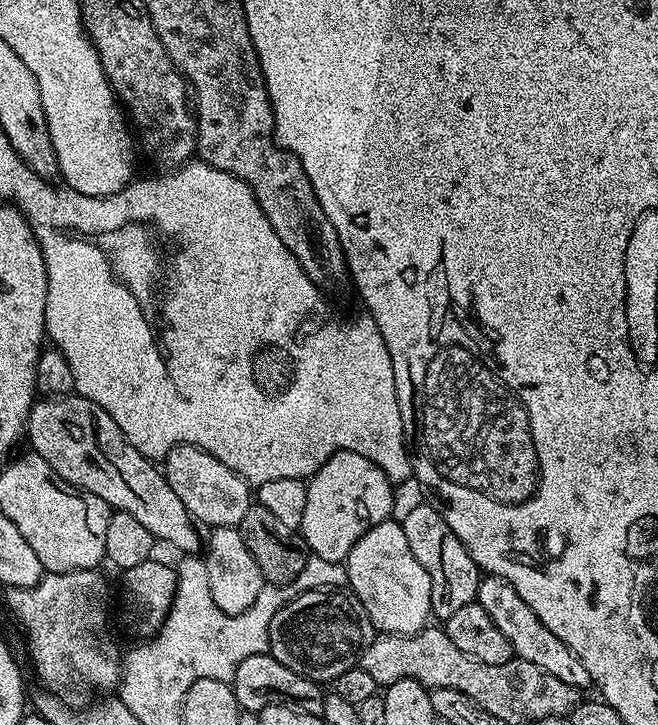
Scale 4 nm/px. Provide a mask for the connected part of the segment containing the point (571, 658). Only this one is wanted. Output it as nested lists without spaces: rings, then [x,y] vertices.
[[[485,575],[476,591],[475,603],[480,604],[482,610],[490,614],[490,618],[494,618],[494,626],[498,626],[502,634],[506,634],[506,642],[510,642],[513,653],[519,659],[534,662],[534,666],[542,666],[546,674],[554,674],[554,678],[571,684],[573,688],[587,690],[593,687],[586,666],[582,666],[582,662],[578,662],[572,651],[558,637],[550,634],[546,626],[542,626],[542,618],[538,618],[538,614],[534,614],[534,610],[530,610],[530,606],[522,602],[518,590],[514,590],[510,582],[506,582],[500,576]]]

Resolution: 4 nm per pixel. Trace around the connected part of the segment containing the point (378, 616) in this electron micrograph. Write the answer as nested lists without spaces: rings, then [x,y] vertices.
[[[387,520],[372,525],[369,530],[355,543],[344,561],[348,574],[348,584],[354,596],[364,608],[369,623],[382,634],[412,636],[427,627],[431,617],[430,576],[422,569],[422,564],[410,550],[403,525],[395,520]]]

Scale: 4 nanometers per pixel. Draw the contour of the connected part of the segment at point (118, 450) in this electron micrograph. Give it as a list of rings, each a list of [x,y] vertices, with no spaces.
[[[75,394],[37,399],[28,415],[26,440],[27,436],[32,443],[31,451],[46,458],[56,475],[75,488],[101,496],[109,509],[138,518],[153,538],[173,544],[180,554],[201,551],[201,529],[194,523],[186,506],[182,506],[182,498],[170,490],[163,471],[130,446],[122,430],[118,430],[118,422],[114,422],[102,406]]]

